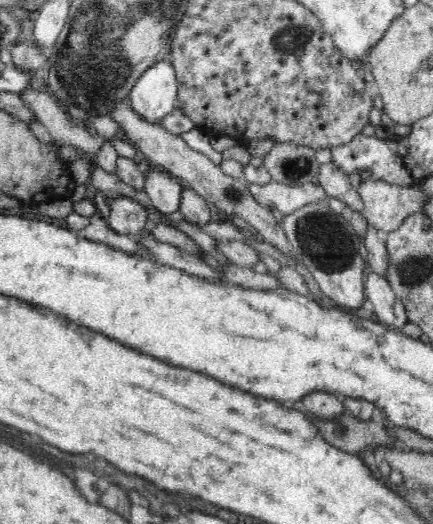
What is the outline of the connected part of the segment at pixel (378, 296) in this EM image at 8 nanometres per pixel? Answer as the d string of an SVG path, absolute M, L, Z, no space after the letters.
M369 270L364 275L364 288L379 323L397 330L408 323L405 307L382 275Z

